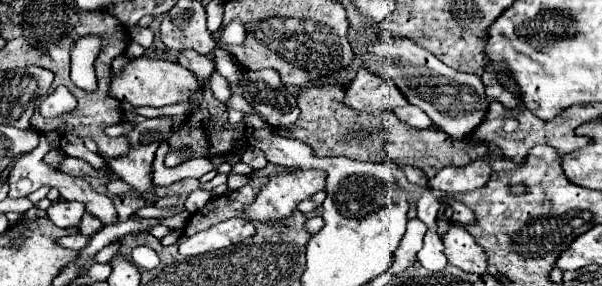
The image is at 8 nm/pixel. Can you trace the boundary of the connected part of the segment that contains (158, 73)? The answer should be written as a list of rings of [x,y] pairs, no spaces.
[[[133,58],[129,60],[123,70],[119,74],[111,74],[111,86],[109,86],[109,94],[115,96],[117,100],[125,100],[131,106],[167,106],[167,104],[179,104],[189,100],[189,96],[199,88],[197,78],[193,76],[193,72],[189,72],[187,68],[183,68],[177,62],[169,62],[169,60],[161,60],[161,58]]]

